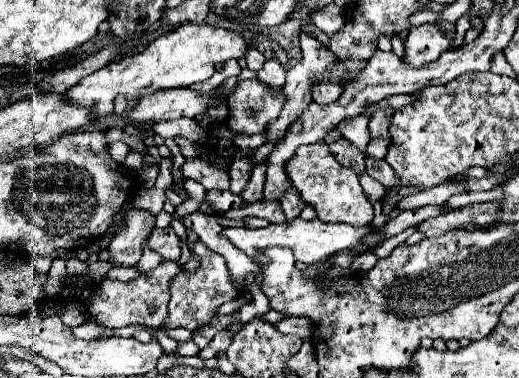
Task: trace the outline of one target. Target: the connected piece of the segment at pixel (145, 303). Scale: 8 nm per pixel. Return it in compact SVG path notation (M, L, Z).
M164 262L148 274L140 274L130 282L118 282L104 278L96 288L92 298L86 302L88 318L100 322L108 328L122 328L122 326L146 326L146 328L160 328L166 318L166 306L170 300L170 280L180 274L178 262Z

